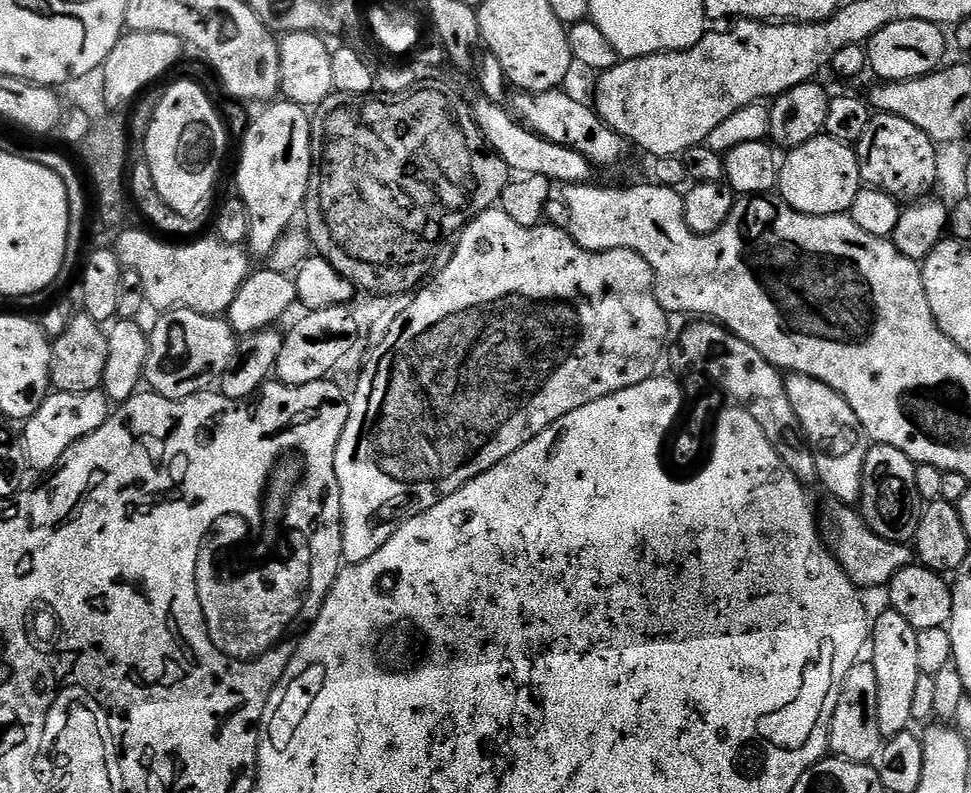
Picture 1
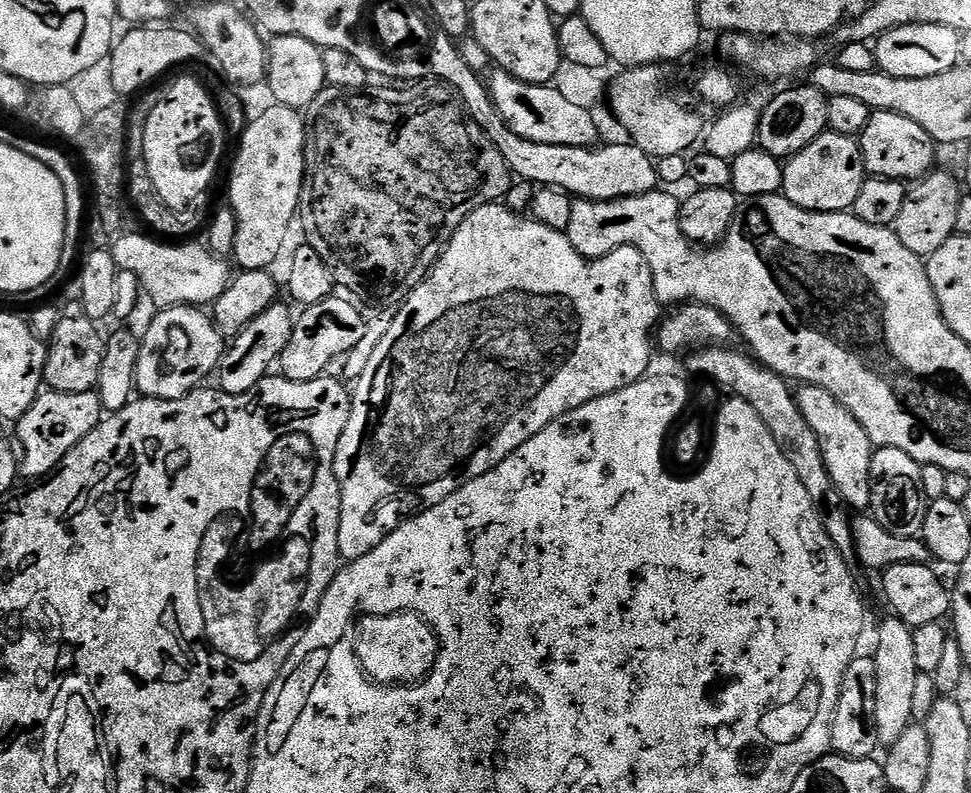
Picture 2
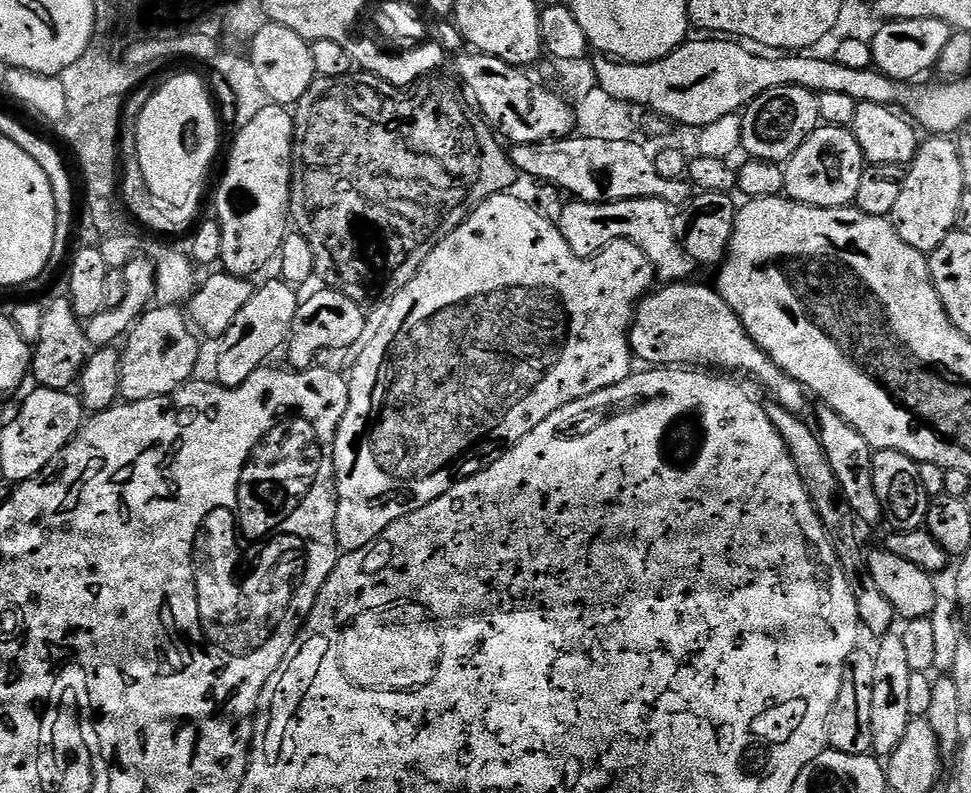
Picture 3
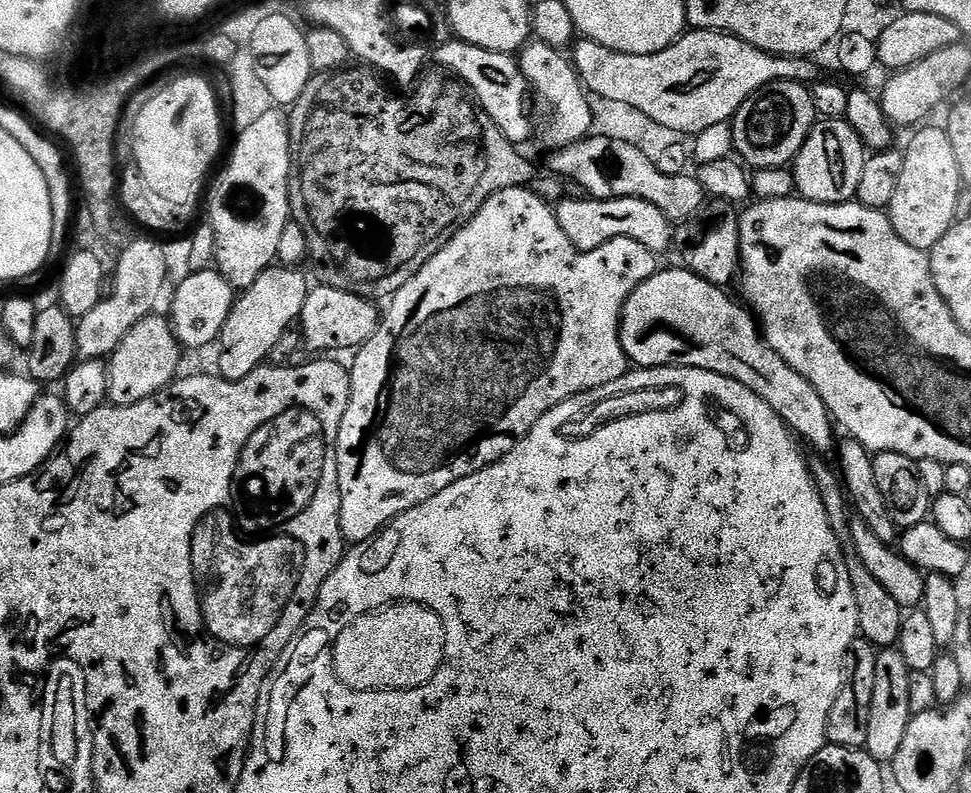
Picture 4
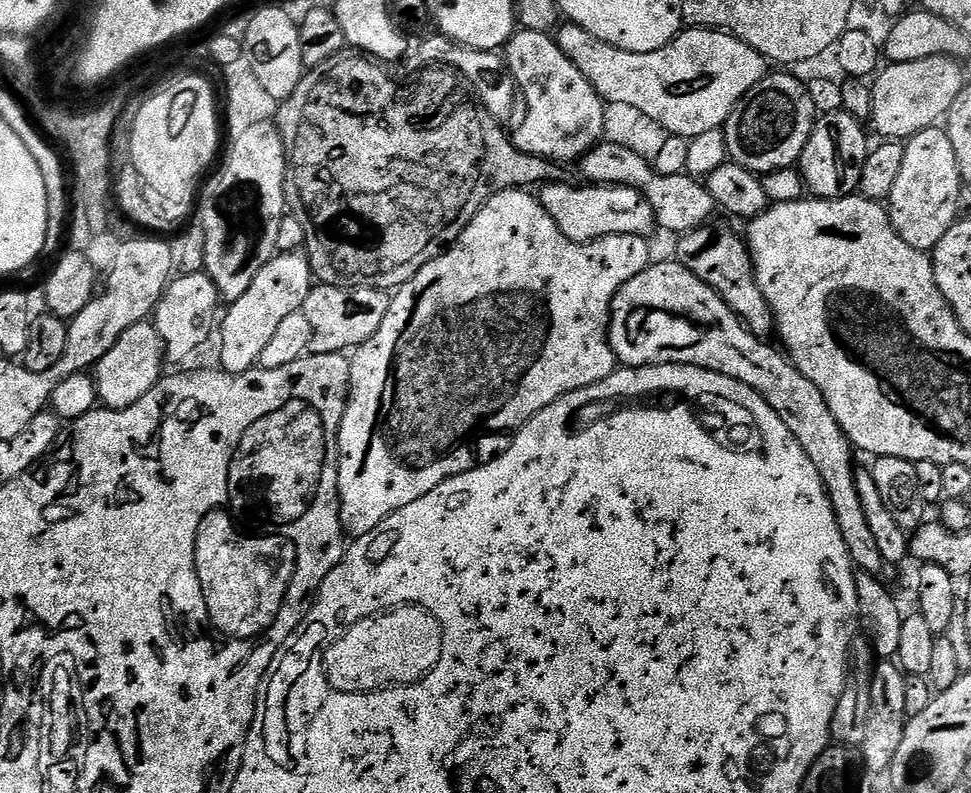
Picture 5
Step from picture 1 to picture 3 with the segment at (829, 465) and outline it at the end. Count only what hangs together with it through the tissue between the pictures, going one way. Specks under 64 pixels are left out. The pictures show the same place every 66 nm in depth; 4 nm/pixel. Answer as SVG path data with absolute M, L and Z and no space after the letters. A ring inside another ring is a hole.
M823 406L817 409L814 424L818 429L820 445L826 458L830 460L830 467L834 470L834 478L838 478L838 486L842 494L846 494L857 520L865 525L876 523L879 525L882 517L878 494L874 494L872 473L874 449L868 445L866 438L862 438L862 434L858 434L858 430L854 430L854 426L850 426L850 422L846 422L837 412Z

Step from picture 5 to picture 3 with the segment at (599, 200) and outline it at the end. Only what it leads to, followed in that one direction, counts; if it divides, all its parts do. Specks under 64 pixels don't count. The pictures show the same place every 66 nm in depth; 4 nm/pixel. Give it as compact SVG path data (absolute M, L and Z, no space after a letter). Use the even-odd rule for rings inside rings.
M623 200L609 204L568 202L560 212L558 227L562 238L579 256L594 256L616 240L628 240L641 248L656 267L656 275L664 282L684 282L694 271L690 257L676 240L674 212L661 200Z

